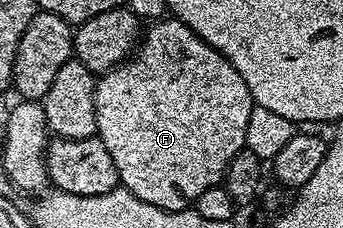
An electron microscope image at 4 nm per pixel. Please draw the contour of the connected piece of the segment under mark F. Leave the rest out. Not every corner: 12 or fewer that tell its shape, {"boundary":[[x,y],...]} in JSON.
{"boundary":[[165,17],[96,80],[120,186],[192,208],[245,147],[247,81]]}

